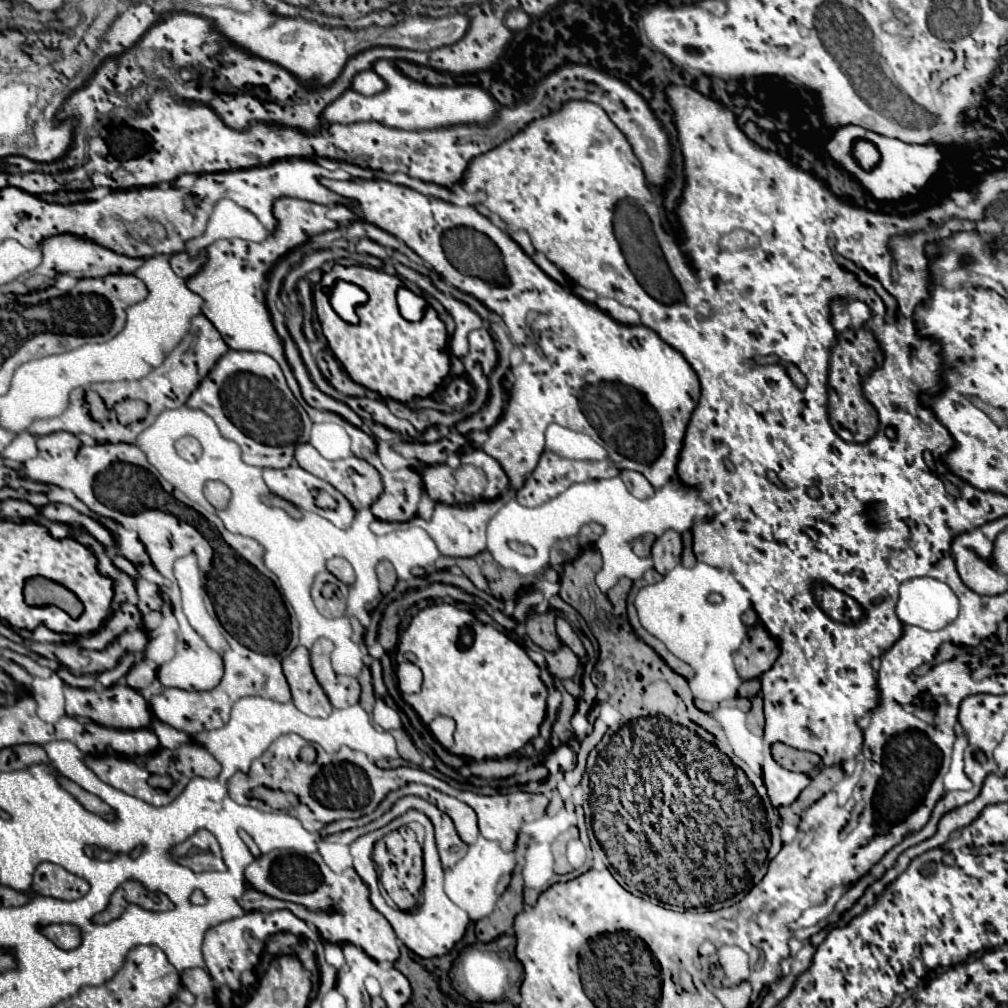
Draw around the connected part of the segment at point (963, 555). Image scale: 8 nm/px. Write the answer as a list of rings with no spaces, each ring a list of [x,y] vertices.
[[[974,530],[954,536],[952,556],[968,588],[988,596],[1002,594],[1002,574],[986,574],[986,562],[992,562],[992,554],[978,554],[978,536]]]

